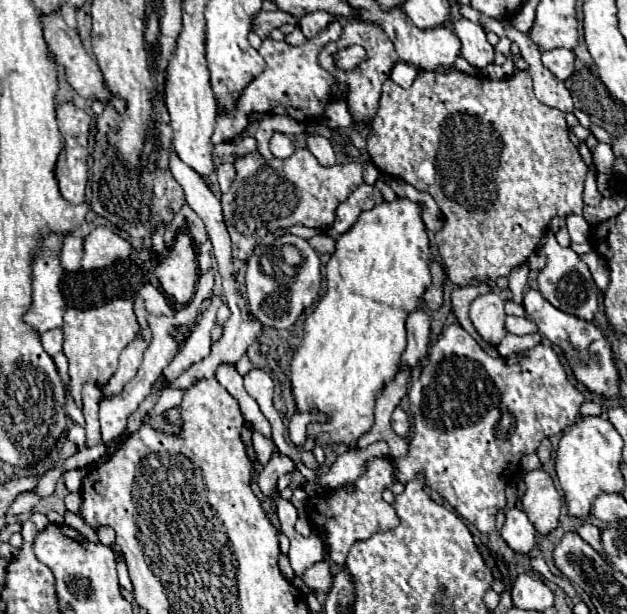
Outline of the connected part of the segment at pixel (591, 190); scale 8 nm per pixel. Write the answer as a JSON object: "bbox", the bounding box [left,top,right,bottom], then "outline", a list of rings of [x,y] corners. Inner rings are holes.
{"bbox":[583,165,603,205],"outline":[[[591,165],[589,167],[589,171],[587,171],[587,179],[585,179],[585,191],[583,191],[583,201],[587,203],[587,205],[597,205],[603,197],[601,197],[601,193],[597,191],[597,187],[595,187],[595,177],[597,177],[597,167],[595,165]]]}

